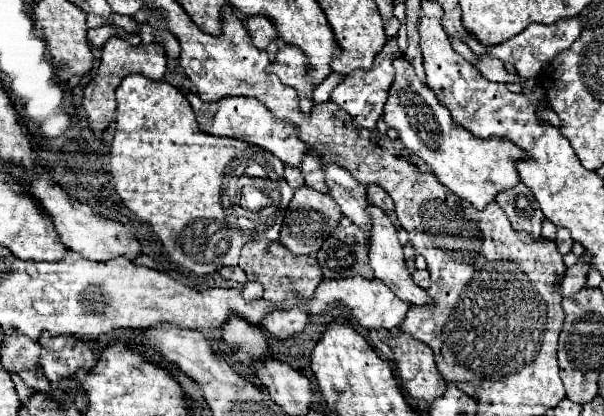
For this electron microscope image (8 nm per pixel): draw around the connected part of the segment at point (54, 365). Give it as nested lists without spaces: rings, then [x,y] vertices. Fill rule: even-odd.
[[[41,335],[39,339],[43,351],[41,351],[41,369],[43,369],[43,375],[51,381],[51,383],[63,383],[65,379],[73,379],[73,375],[77,371],[89,371],[93,365],[95,365],[95,357],[89,349],[89,345],[77,337],[71,337],[71,335],[59,335],[59,337],[53,337],[53,335]]]

